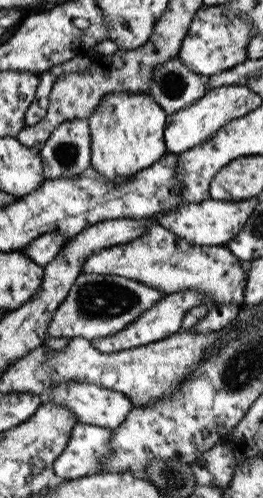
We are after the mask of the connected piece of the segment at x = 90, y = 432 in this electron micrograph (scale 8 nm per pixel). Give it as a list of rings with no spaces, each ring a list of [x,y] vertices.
[[[75,422],[65,449],[53,460],[53,473],[63,480],[97,474],[101,458],[109,454],[111,434],[104,427]]]

